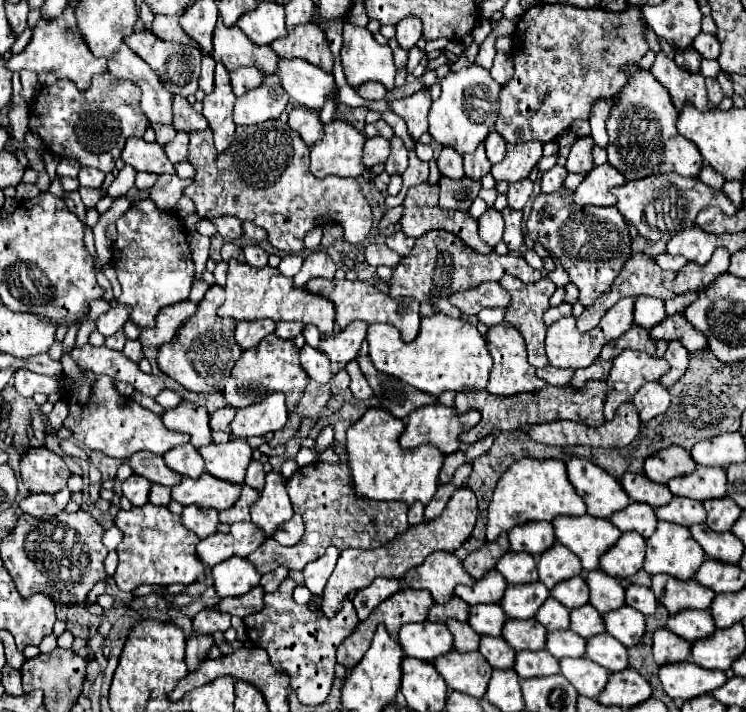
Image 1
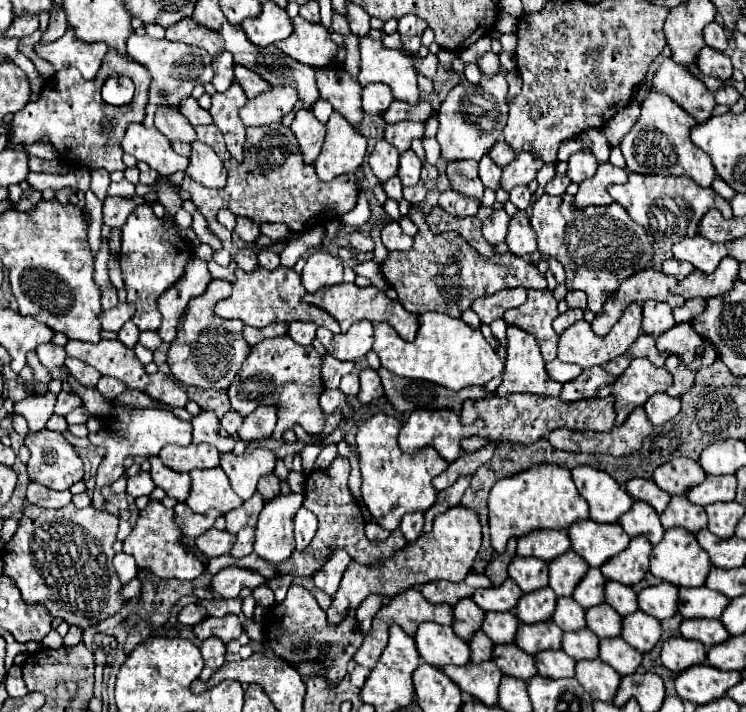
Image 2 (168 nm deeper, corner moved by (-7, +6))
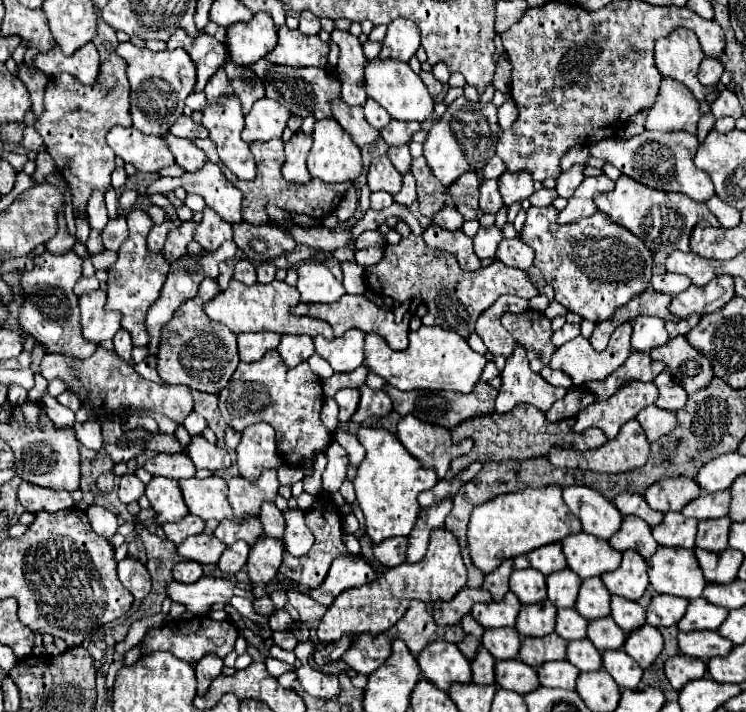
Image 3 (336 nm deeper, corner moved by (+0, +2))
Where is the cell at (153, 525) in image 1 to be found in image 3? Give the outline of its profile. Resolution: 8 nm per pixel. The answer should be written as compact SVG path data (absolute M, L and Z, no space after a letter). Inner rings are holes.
M180 561L174 567L174 581L196 583L202 577L202 565L196 561Z

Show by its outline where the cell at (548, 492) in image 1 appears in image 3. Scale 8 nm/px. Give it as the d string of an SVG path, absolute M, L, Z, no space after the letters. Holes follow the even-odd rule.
M556 485L542 489L524 489L518 493L500 495L484 505L478 505L468 523L468 551L476 569L484 575L492 573L504 559L514 559L542 545L560 543L572 533L580 533L580 521L562 501L562 489Z

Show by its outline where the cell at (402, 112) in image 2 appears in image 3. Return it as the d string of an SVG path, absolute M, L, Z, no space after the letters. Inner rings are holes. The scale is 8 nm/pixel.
M392 119L390 125L380 131L380 135L388 145L408 145L416 131L420 131L420 125L416 121L396 121L396 119Z

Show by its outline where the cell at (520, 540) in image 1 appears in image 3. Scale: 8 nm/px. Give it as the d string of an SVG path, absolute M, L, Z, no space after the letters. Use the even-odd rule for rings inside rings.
M560 543L544 545L544 549L534 549L532 553L526 553L526 555L520 555L514 559L514 569L528 569L528 567L540 571L546 577L550 573L566 569L562 545Z

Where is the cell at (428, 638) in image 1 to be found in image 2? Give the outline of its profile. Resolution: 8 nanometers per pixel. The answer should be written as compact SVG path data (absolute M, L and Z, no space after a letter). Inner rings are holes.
M419 623L415 643L425 663L433 667L441 669L445 665L469 663L469 645L467 641L455 637L451 627L439 623Z

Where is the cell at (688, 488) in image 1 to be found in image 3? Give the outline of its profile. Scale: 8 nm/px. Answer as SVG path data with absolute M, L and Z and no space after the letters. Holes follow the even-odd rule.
M720 491L720 493L702 493L696 501L690 501L684 509L684 517L694 517L694 519L720 519L728 515L728 505L730 505L730 491Z

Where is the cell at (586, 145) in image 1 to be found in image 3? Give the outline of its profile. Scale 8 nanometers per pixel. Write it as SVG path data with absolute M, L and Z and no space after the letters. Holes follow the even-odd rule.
M574 165L570 171L562 173L562 175L556 179L556 193L558 193L560 197L564 197L564 199L572 197L572 195L574 195L574 189L576 189L576 187L582 183L582 179L584 179L582 171L584 171L582 165Z

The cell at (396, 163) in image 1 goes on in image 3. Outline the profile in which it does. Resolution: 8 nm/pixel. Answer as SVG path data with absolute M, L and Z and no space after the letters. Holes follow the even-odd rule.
M406 173L402 177L402 191L394 197L394 203L410 207L416 201L416 183L414 183L414 175Z

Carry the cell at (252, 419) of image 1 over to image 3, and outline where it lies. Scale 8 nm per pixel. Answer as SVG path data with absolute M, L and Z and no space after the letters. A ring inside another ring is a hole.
M256 423L244 429L236 455L240 477L248 481L258 481L262 471L278 469L282 463L276 449L276 433L268 423Z

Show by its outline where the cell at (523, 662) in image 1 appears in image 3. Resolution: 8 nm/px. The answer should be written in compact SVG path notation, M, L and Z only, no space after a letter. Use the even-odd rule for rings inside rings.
M556 661L556 663L544 663L538 667L538 677L542 687L558 687L558 689L576 689L576 679L580 675L580 669L576 669L568 661Z

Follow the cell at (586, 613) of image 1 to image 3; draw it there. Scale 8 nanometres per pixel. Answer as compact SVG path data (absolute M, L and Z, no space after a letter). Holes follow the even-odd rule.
M610 617L590 621L588 623L588 639L594 643L594 647L600 653L610 651L610 649L620 649L626 641L624 631Z

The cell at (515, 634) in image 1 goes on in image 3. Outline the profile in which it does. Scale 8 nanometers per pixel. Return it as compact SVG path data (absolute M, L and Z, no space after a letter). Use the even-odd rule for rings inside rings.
M550 633L548 637L538 637L538 639L522 639L520 647L520 661L524 661L530 667L538 667L546 661L564 661L566 659L566 641Z

